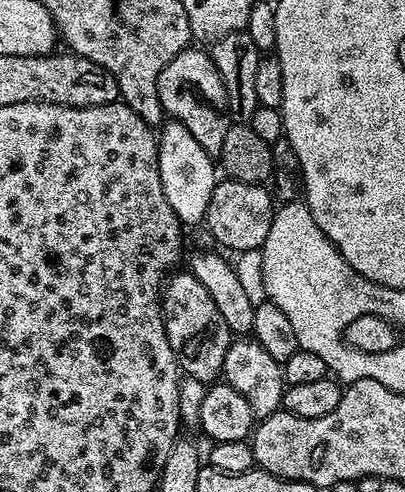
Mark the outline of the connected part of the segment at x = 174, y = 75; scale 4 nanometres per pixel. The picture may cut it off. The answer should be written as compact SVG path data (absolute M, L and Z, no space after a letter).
M187 48L159 72L159 100L162 111L172 121L183 124L196 142L203 147L203 152L217 156L223 148L223 140L231 125L227 88L219 76L219 68L215 68L212 53L208 49L193 50Z

